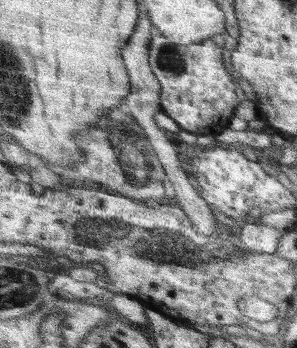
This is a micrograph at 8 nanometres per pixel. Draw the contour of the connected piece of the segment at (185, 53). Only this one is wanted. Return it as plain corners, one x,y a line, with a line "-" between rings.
157,34
152,41
151,61
163,87
162,109
178,121
183,130
216,136
231,127
231,121
242,101
237,95
237,80
223,63
223,49
212,38
201,43
181,46
173,43
168,37

